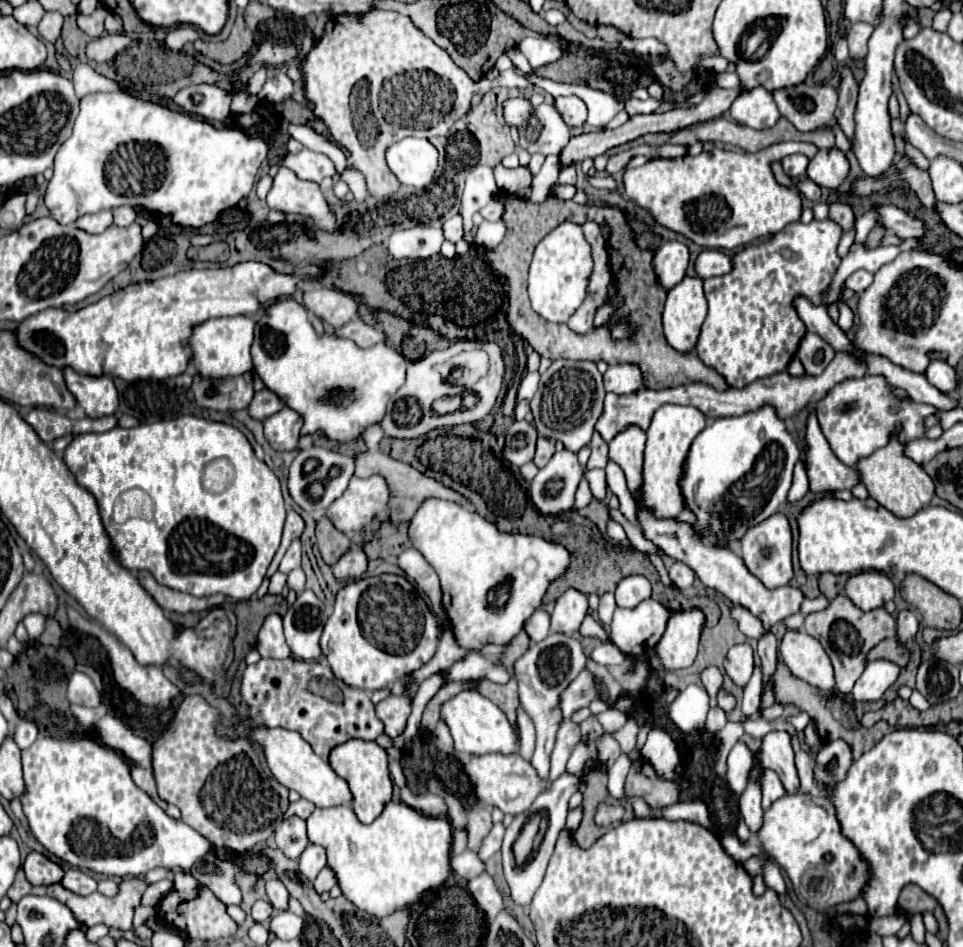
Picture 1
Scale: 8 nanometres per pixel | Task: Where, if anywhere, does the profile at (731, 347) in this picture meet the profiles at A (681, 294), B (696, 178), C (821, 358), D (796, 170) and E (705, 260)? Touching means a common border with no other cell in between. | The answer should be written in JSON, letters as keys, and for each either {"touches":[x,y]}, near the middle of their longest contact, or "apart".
{"A":{"touches":[705,317]},"B":{"touches":[767,237]},"C":{"touches":[799,343]},"D":"apart","E":{"touches":[722,274]}}

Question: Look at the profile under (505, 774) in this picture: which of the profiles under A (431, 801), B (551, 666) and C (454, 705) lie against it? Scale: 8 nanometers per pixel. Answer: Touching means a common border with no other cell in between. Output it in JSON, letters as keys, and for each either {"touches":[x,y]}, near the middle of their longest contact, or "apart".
{"A":"apart","B":{"touches":[537,771]},"C":{"touches":[494,753]}}

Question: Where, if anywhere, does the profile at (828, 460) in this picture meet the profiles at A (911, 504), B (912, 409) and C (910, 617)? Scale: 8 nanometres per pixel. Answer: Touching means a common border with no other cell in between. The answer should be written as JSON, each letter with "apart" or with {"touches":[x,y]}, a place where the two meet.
{"A":{"touches":[859,473]},"B":{"touches":[829,444]},"C":"apart"}

